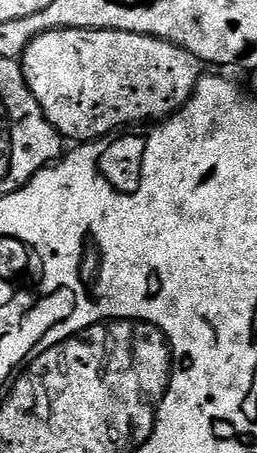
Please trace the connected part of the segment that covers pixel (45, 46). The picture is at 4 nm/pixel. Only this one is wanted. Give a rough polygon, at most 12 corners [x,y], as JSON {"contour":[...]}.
{"contour":[[51,30],[24,79],[73,143],[163,120],[202,63],[121,30]]}

